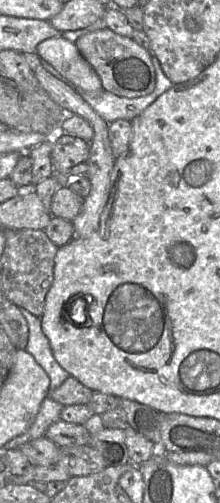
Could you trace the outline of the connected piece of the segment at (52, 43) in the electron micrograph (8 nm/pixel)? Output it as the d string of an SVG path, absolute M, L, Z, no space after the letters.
M60 35L40 42L36 53L75 88L85 92L104 90L100 77L81 55L76 44L64 36Z

